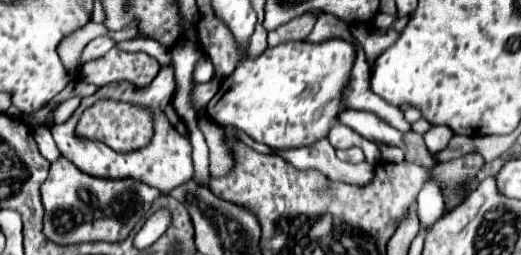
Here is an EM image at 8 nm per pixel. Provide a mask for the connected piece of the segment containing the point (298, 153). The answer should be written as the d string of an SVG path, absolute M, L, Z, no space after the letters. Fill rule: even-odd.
M317 141L311 147L273 149L273 153L283 157L295 169L315 169L315 171L321 171L329 181L337 181L337 183L365 185L367 181L371 181L375 171L375 167L365 161L357 165L339 161L329 141Z

